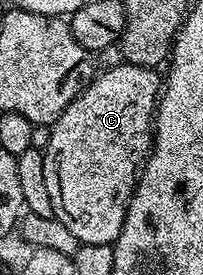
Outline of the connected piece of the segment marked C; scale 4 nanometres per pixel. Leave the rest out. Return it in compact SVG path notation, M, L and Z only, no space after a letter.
M126 64L96 73L95 79L71 101L69 108L65 108L65 112L61 112L59 119L50 127L51 135L42 152L45 184L53 203L54 218L65 224L65 228L69 228L69 232L73 232L73 236L77 236L79 243L84 246L110 246L115 243L117 236L121 236L131 193L135 191L143 163L151 154L155 111L165 85L159 73L158 69L149 66Z

